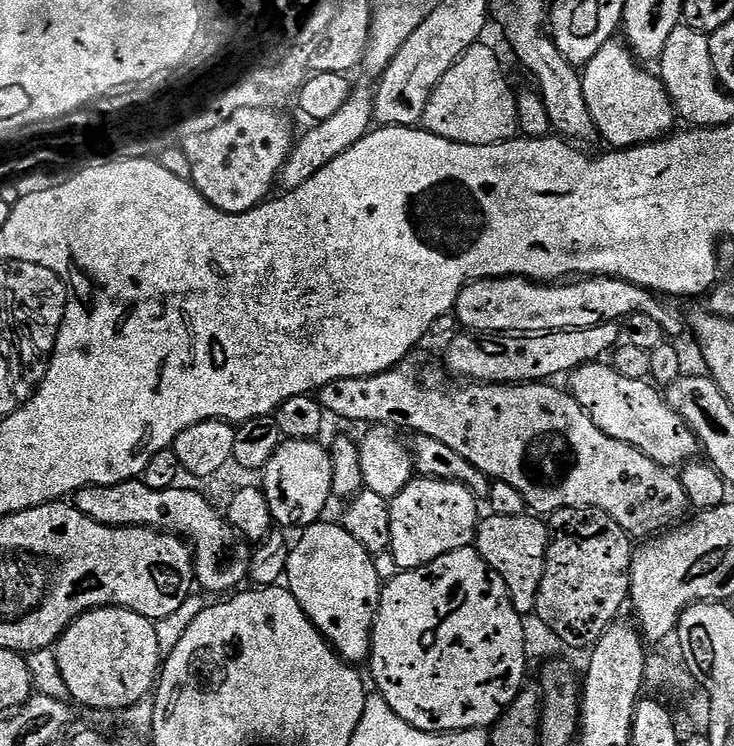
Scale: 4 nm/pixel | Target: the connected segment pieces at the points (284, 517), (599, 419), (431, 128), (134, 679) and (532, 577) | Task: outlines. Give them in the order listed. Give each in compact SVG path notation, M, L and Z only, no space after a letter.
M285 439L278 446L274 458L270 458L268 465L262 469L263 476L262 491L268 499L270 514L273 521L284 530L289 530L288 528L303 530L317 523L323 517L320 515L323 514L324 507L328 504L328 499L333 499L334 496L332 491L332 453L325 445L323 448L320 442L316 440Z
M604 363L583 364L570 376L572 379L570 394L580 403L582 410L586 410L586 414L592 419L594 426L598 426L598 430L602 430L602 434L610 434L610 438L618 438L618 442L626 442L630 446L642 450L642 454L646 454L646 458L658 462L664 468L680 470L689 462L695 461L702 452L700 439L692 433L688 423L670 407L665 393L647 379L626 378L626 374L619 372L611 363Z
M477 42L458 58L450 70L438 82L438 86L430 94L430 102L426 102L426 114L422 124L429 132L438 134L450 142L459 144L497 144L503 140L511 140L518 132L518 110L516 109L517 93L512 93L508 80L504 77L504 68L496 57L496 52L485 42Z
M95 608L80 616L54 645L71 699L84 708L118 711L149 699L162 671L156 625L128 608Z
M488 514L481 519L476 530L476 551L504 579L508 587L508 597L521 614L535 613L538 590L544 577L544 568L548 564L550 528L545 521L543 524L540 520L543 519L532 514L514 518Z

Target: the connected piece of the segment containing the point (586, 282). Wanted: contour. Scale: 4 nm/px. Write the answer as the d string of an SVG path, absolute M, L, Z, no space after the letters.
M499 276L493 280L473 280L460 292L456 299L454 316L460 319L460 328L469 333L515 333L533 334L556 331L570 331L572 329L598 327L604 323L623 321L636 314L650 315L658 322L665 337L676 338L686 332L686 316L682 311L671 308L659 295L653 294L647 288L640 288L625 280L613 276L589 276L576 278L571 282L537 282L526 280L523 276Z

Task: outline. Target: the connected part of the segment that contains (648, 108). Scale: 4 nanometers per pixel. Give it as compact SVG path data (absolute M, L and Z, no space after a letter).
M613 40L602 46L594 58L583 67L581 80L586 104L594 118L599 137L616 150L632 148L663 139L676 123L675 108L663 81L648 73L639 64L627 45Z

